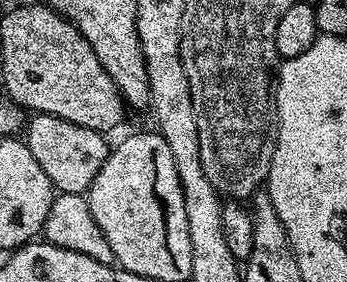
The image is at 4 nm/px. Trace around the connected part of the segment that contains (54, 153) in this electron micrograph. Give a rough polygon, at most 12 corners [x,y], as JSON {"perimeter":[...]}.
{"perimeter":[[50,114],[23,141],[54,191],[85,194],[109,155],[102,131]]}

